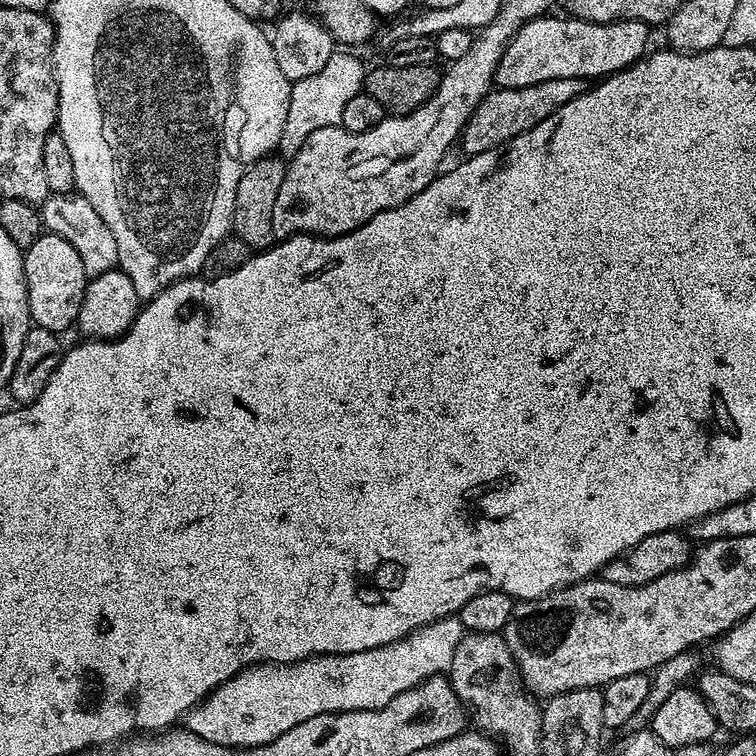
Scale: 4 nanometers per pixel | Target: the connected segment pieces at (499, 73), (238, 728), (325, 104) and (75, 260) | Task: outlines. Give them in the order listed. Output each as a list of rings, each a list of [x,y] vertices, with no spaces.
[[[545,14],[537,16],[535,20],[524,21],[514,38],[508,41],[498,62],[494,81],[496,88],[534,86],[554,78],[603,78],[629,68],[649,51],[647,27],[605,26],[575,18],[559,20],[552,15],[556,14]]]
[[[453,614],[416,628],[409,636],[390,642],[384,648],[346,654],[336,652],[333,656],[311,656],[293,664],[254,664],[251,668],[242,669],[233,680],[220,684],[205,700],[201,700],[188,713],[186,727],[189,732],[206,738],[206,742],[231,748],[253,748],[278,738],[278,734],[286,734],[286,730],[298,726],[298,722],[306,722],[306,718],[318,718],[318,714],[381,708],[428,677],[447,673],[454,650],[465,631],[459,615]]]
[[[333,51],[330,62],[318,70],[318,74],[310,74],[310,78],[302,78],[292,85],[290,94],[290,110],[286,114],[285,137],[303,138],[314,134],[314,130],[335,128],[342,122],[342,114],[350,98],[361,95],[364,87],[366,67],[356,56],[351,56],[351,51]]]
[[[42,234],[34,246],[23,249],[24,281],[28,291],[28,315],[31,323],[57,334],[64,334],[68,327],[80,319],[80,307],[89,276],[82,270],[78,250],[66,238]]]

